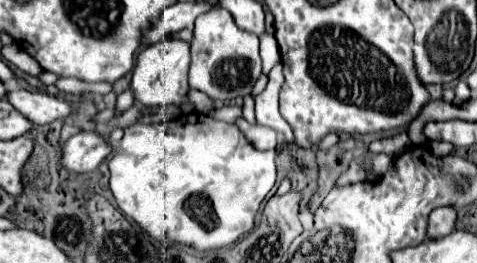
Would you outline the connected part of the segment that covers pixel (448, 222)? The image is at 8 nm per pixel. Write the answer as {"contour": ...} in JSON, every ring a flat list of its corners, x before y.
{"contour":[[436,208,432,214,430,214,430,220,428,220,428,232,426,232,426,238,442,238,446,234,450,234,454,230,454,222,456,222,456,212,452,208]]}

